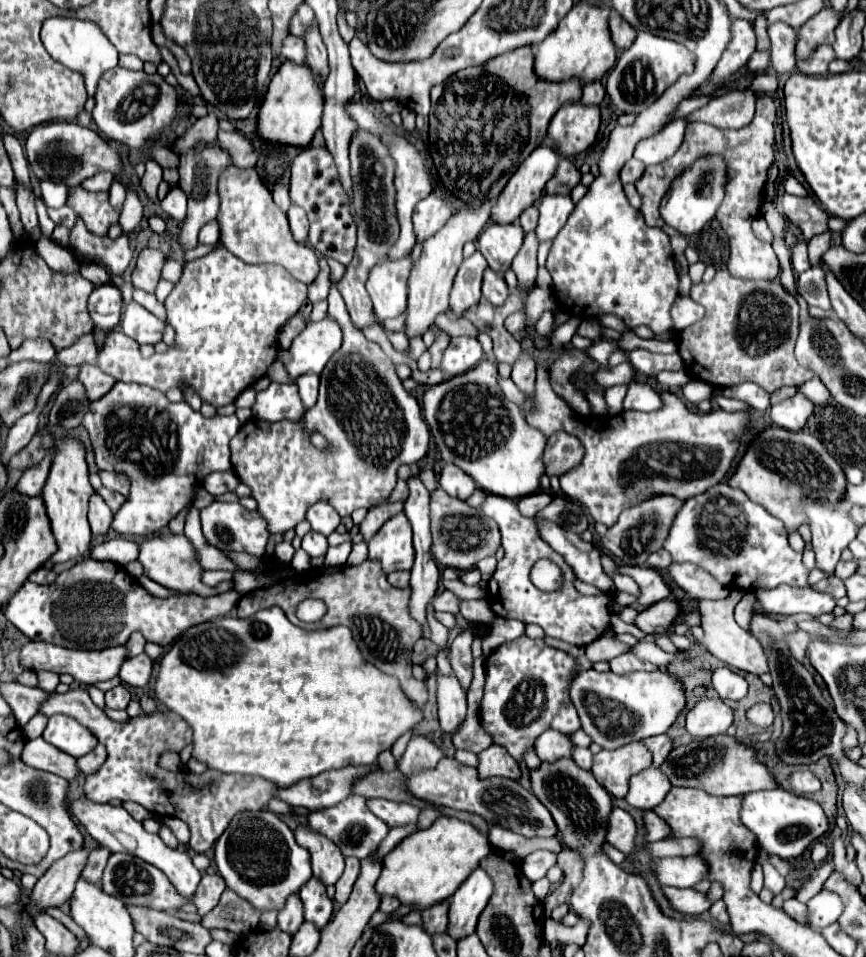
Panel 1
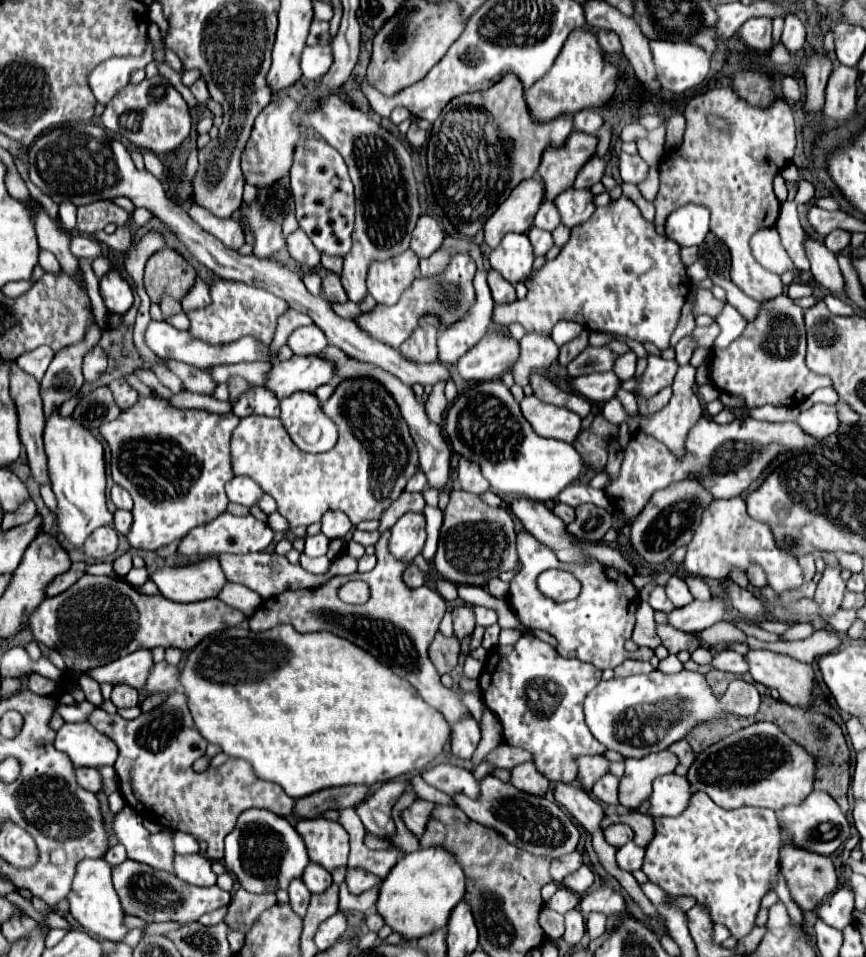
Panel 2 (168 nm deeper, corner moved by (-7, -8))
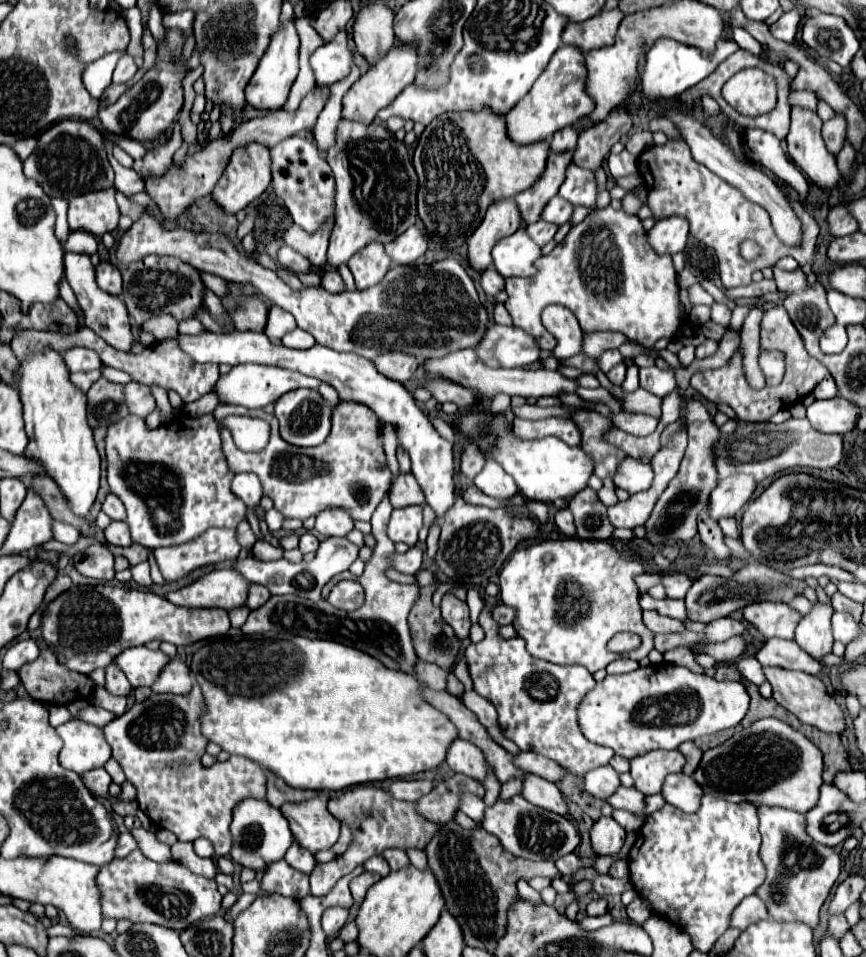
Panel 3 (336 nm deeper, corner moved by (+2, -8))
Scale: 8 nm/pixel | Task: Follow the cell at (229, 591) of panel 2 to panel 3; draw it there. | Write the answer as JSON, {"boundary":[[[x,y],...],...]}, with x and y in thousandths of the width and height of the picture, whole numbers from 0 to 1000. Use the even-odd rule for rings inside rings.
{"boundary":[[[271,635],[271,637],[267,637],[264,639],[264,646],[267,646],[267,654],[269,656],[278,656],[281,654],[281,650],[285,648],[285,644],[288,644],[288,635]]]}

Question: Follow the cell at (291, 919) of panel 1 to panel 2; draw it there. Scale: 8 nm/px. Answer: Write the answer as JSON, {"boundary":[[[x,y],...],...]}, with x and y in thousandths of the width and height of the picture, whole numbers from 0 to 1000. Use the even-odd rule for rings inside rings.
{"boundary":[[[337,920],[337,924],[335,924],[335,928],[333,928],[333,934],[335,934],[335,947],[337,947],[337,951],[346,957],[346,959],[351,959],[351,955],[353,955],[353,951],[356,951],[356,943],[358,943],[358,932],[356,932],[356,928],[351,926],[351,922],[349,920]]]}

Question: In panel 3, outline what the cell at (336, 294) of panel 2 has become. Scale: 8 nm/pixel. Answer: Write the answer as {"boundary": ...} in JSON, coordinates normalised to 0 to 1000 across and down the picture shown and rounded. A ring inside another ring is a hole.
{"boundary":[[[378,282],[378,284],[373,286],[371,299],[373,299],[378,305],[385,305],[385,307],[398,303],[398,295],[396,295],[396,290],[394,290],[394,286],[391,286],[389,282]]]}

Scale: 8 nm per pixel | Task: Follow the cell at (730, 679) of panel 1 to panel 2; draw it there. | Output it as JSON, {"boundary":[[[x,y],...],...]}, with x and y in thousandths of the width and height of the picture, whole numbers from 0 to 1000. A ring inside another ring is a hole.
{"boundary":[[[755,700],[751,704],[693,711],[674,731],[674,746],[681,765],[702,784],[711,784],[721,792],[741,792],[746,788],[769,784],[781,773],[788,773],[806,754],[824,752],[831,744],[871,748],[875,738],[875,721],[857,708],[845,711],[838,725],[827,729],[813,706],[806,702],[788,700],[771,706]]]}

